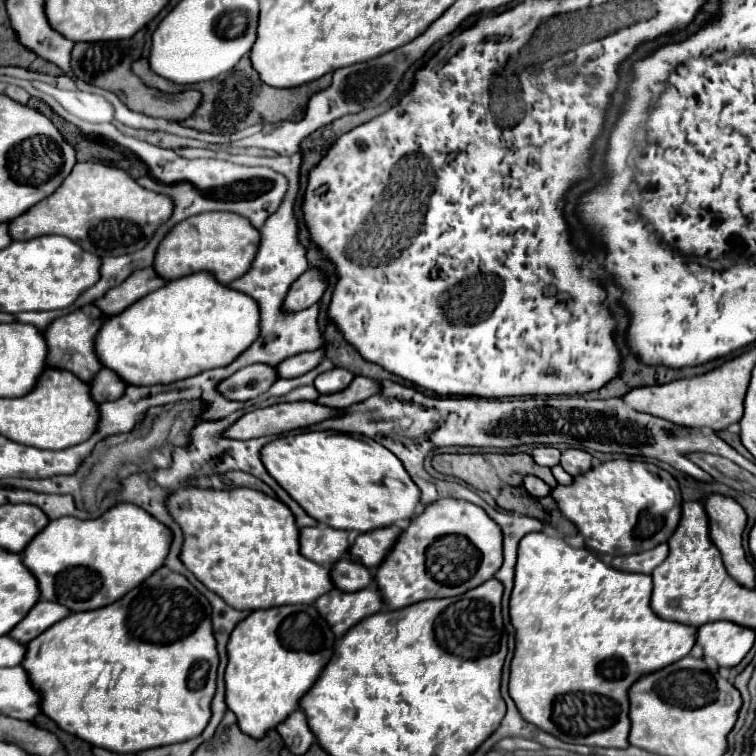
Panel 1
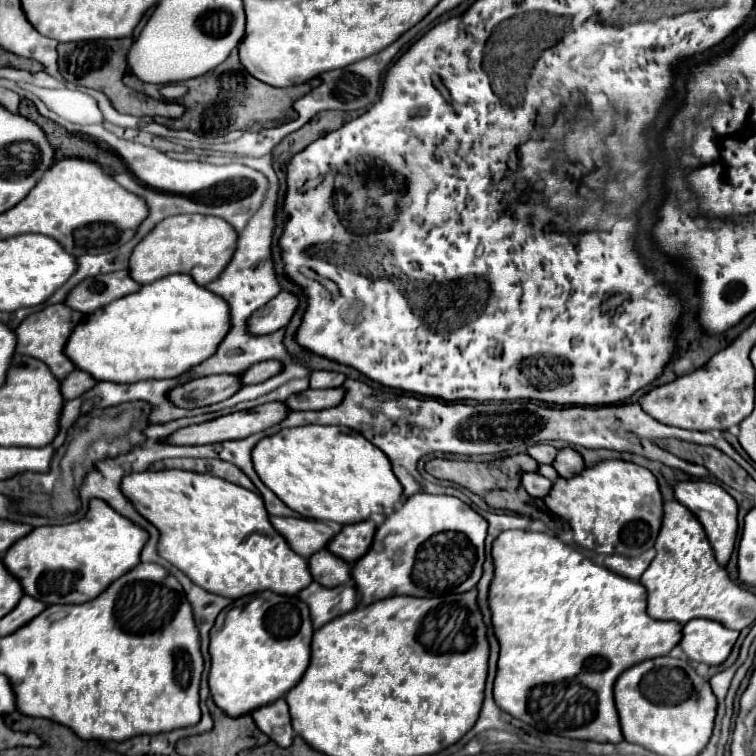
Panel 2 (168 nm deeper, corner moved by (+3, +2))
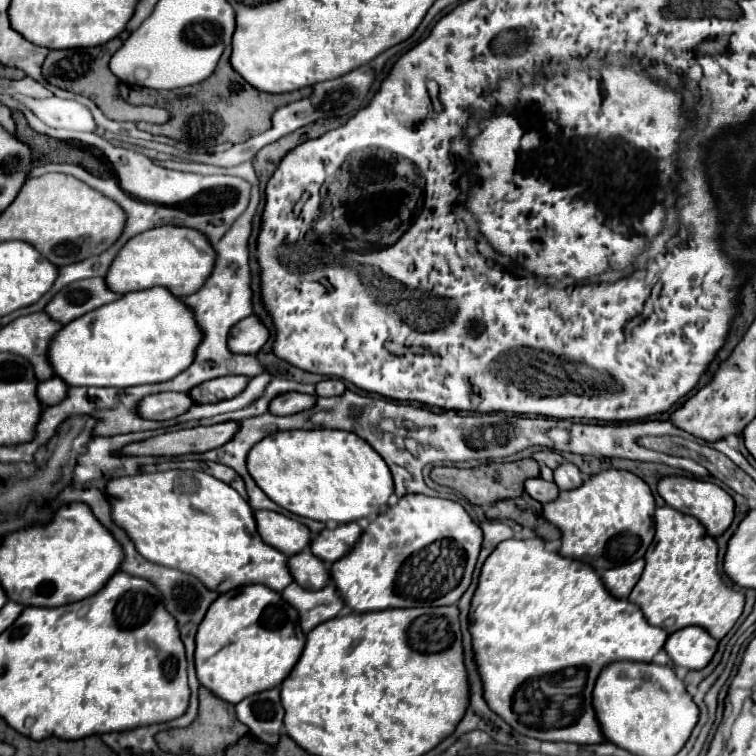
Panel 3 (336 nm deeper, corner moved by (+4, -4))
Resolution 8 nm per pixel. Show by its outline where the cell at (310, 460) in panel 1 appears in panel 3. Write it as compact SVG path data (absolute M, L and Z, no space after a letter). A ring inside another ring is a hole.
M337 429L277 431L253 445L247 469L279 507L321 523L375 517L393 493L391 471L381 455L355 433Z

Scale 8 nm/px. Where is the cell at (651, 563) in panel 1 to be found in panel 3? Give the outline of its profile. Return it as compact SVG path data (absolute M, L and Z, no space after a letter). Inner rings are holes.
M637 559L633 563L607 569L603 573L603 583L605 583L607 591L617 595L617 599L627 599L631 589L639 581L639 577L643 573L643 567L645 567L645 559Z

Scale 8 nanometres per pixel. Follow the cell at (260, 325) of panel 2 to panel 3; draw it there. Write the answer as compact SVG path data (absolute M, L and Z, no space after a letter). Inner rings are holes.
M251 315L239 321L231 329L227 347L237 355L255 355L265 345L267 339L269 339L269 331L265 329L265 325L255 315Z

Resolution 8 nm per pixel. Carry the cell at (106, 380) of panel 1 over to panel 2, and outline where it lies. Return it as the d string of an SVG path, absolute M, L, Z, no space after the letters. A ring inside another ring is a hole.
M74 371L70 373L70 377L66 377L62 381L62 395L64 399L78 399L82 397L86 391L90 391L98 381L90 377L90 373L86 375L84 371Z

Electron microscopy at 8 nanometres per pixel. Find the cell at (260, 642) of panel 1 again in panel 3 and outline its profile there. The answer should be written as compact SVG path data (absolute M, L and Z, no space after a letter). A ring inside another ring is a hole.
M241 587L241 591L235 591L235 593L229 593L229 595L219 595L219 599L215 599L209 607L209 611L205 613L205 619L201 621L201 627L197 629L197 635L195 635L195 671L197 671L197 679L201 685L205 685L209 691L213 691L217 697L221 697L223 701L235 705L239 703L241 699L257 693L257 691L265 691L265 689L273 689L277 685L281 685L281 681L289 675L289 671L295 667L301 651L303 651L303 645L305 645L305 633L301 631L299 627L299 615L297 611L285 603L281 599L281 595L277 595L277 591L269 591L269 587Z

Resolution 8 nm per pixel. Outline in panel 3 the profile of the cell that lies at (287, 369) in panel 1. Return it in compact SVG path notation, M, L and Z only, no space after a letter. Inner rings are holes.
M221 377L221 379L213 379L209 383L201 383L197 387L193 387L189 391L193 403L203 405L203 403L219 403L225 399L231 399L235 395L239 395L245 385L249 383L249 377Z

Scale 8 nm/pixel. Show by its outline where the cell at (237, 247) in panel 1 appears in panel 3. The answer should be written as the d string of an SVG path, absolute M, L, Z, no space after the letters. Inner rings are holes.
M163 225L131 237L115 255L105 283L109 283L109 287L113 287L119 295L161 285L175 297L185 297L197 291L211 275L215 265L213 259L215 251L203 233L189 227Z

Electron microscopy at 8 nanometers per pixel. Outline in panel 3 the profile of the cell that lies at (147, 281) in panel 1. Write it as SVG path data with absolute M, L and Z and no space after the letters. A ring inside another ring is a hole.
M93 277L93 279L83 279L77 283L71 283L69 287L63 287L63 291L57 293L55 299L51 299L45 305L43 311L53 321L59 321L61 325L65 325L101 305L107 305L107 303L119 299L119 297L121 295L107 289L105 279Z

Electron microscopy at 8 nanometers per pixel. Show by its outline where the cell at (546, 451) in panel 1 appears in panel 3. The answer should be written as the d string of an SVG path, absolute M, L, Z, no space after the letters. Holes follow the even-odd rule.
M537 451L537 453L533 453L533 459L537 463L543 463L543 465L551 467L551 469L557 469L563 463L561 453L557 453L557 451Z

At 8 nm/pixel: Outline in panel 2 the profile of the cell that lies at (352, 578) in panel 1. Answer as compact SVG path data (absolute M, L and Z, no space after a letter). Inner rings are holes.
M328 549L314 553L314 557L308 559L308 565L314 581L318 581L320 585L338 587L342 583L352 581L350 565L340 557L334 557L334 553L330 553Z

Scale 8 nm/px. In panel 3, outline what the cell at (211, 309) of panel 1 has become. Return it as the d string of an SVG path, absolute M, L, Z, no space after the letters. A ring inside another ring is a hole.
M153 287L125 293L121 299L117 299L117 303L89 311L89 315L83 319L73 319L73 323L63 325L61 331L57 331L57 339L53 339L53 347L49 347L49 363L53 363L57 377L71 387L133 387L173 379L191 365L199 343L201 329L197 327L191 309L173 297L165 287Z

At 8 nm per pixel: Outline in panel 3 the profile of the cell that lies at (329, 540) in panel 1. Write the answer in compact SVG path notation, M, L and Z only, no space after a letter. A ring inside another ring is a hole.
M253 511L253 515L261 539L283 555L291 557L309 547L311 533L303 523L275 511Z

